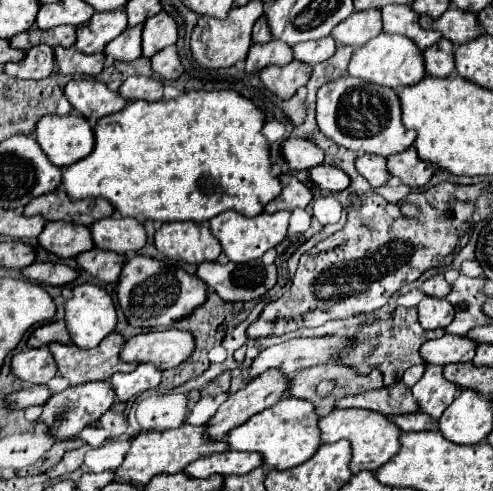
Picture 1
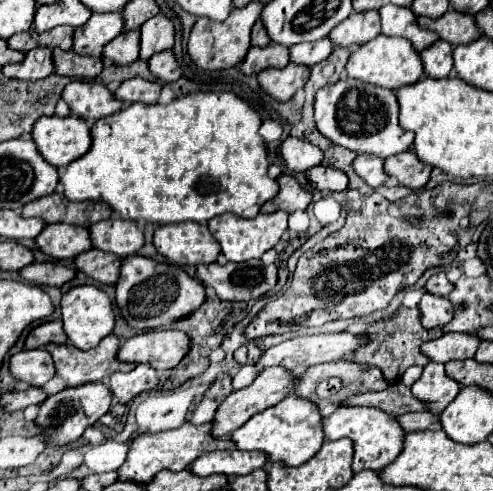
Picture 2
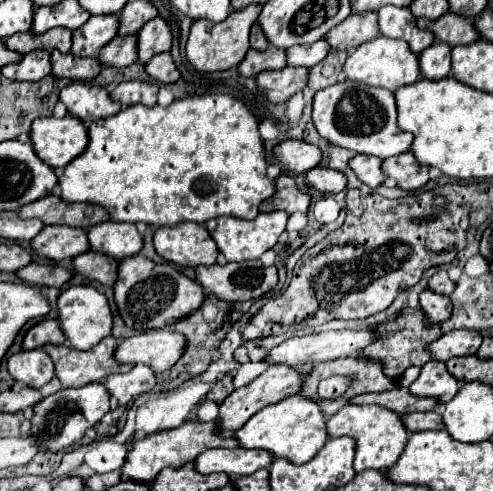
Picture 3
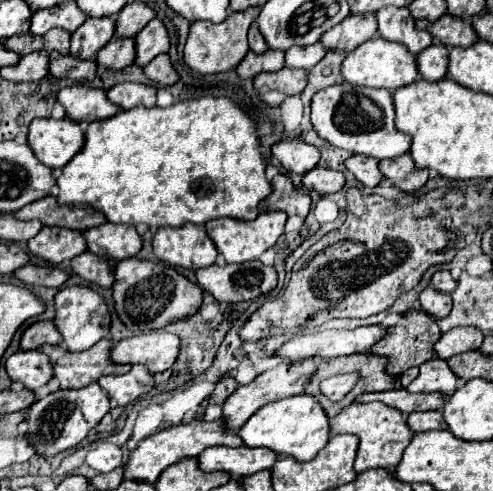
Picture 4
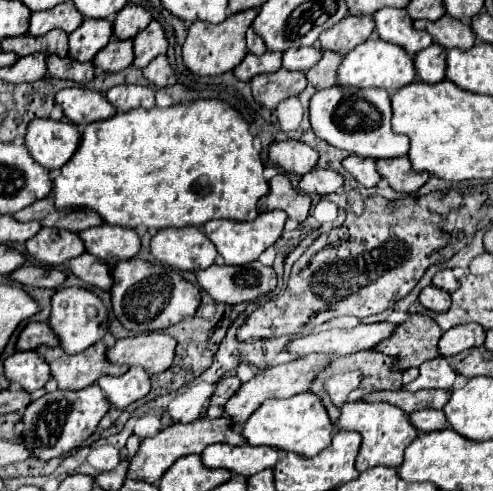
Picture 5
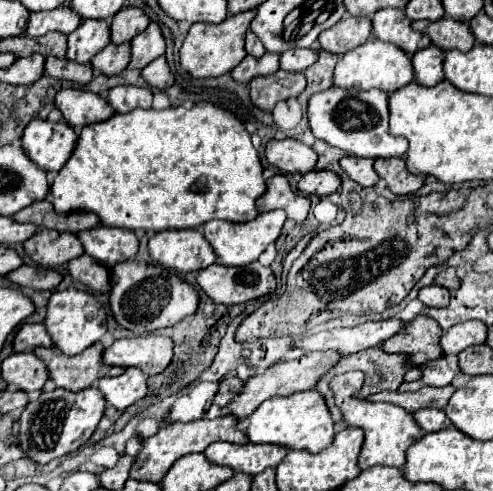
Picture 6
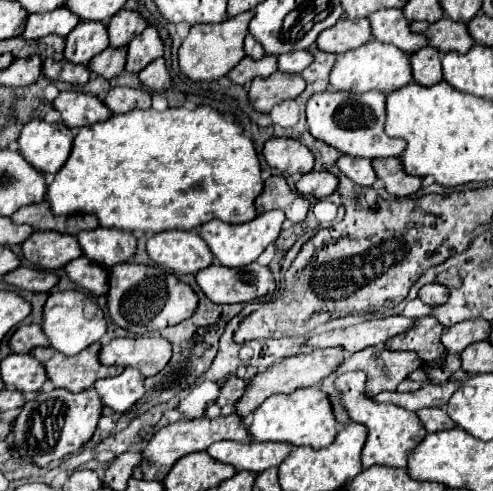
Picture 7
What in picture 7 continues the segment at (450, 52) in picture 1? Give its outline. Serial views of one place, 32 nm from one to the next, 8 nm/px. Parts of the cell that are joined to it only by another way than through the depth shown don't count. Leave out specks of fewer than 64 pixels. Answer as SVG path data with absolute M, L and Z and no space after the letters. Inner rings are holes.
M424 46L416 54L410 56L410 68L414 82L422 86L434 86L442 80L442 66L440 66L440 52L432 46Z

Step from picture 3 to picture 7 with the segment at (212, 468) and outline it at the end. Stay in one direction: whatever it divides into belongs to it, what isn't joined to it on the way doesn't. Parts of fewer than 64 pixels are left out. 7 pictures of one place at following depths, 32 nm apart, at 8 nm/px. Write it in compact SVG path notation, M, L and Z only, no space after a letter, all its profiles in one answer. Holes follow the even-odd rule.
M222 440L208 448L208 454L224 464L232 464L236 470L252 470L264 472L266 468L278 466L290 452L292 444L276 444L276 442L248 442L240 444L236 440Z

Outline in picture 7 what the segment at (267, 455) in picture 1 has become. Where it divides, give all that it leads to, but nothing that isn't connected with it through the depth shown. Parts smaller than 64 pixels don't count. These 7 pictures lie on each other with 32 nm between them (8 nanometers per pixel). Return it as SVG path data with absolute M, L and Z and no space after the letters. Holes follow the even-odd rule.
M298 388L290 394L276 394L264 400L260 408L254 410L254 420L250 424L250 436L256 442L292 442L296 446L324 448L336 438L336 418L332 416L330 396L320 392L320 388Z

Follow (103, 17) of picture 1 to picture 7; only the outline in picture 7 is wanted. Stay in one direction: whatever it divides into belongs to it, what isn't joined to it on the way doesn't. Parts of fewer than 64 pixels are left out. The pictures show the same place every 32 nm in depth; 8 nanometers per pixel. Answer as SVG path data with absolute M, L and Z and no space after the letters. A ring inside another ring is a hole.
M80 22L66 36L64 58L76 64L88 64L104 48L108 48L106 26L102 22Z

